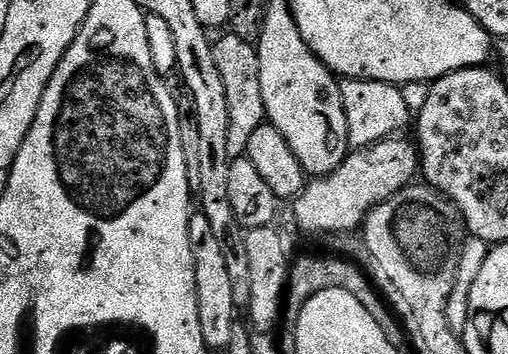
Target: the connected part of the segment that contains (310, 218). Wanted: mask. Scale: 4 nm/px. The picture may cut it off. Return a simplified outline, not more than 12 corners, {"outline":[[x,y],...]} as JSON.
{"outline":[[404,136],[353,149],[291,203],[308,234],[359,231],[413,185]]}

